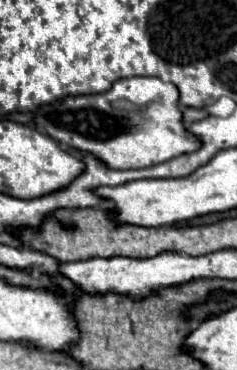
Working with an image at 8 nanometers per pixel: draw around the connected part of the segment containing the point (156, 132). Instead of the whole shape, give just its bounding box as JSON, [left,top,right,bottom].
[33,78,199,170]

